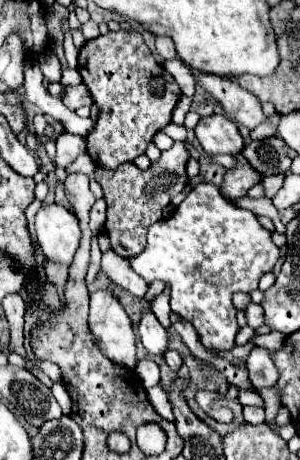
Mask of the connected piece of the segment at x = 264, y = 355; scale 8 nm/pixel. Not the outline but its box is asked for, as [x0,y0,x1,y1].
[246,347,278,389]

